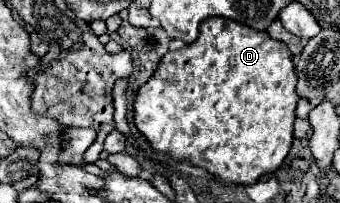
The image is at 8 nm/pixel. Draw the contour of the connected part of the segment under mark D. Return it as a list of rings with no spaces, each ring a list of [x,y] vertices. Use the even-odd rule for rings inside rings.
[[[207,18],[199,28],[199,38],[195,40],[195,44],[187,44],[177,52],[167,52],[163,56],[163,60],[159,62],[159,68],[155,70],[155,74],[139,88],[139,92],[135,96],[135,104],[133,104],[133,110],[135,110],[135,120],[133,122],[135,122],[137,130],[147,138],[147,142],[151,144],[151,148],[155,152],[163,152],[163,154],[167,154],[171,158],[177,158],[177,160],[189,160],[191,164],[207,170],[215,180],[219,180],[225,186],[229,186],[229,184],[249,186],[249,184],[255,184],[263,174],[275,172],[281,166],[281,162],[285,160],[285,156],[291,148],[295,104],[297,104],[297,98],[299,98],[297,92],[295,92],[295,86],[297,86],[297,74],[295,74],[295,66],[293,66],[291,52],[287,50],[287,46],[275,42],[273,38],[267,38],[265,32],[251,30],[251,28],[247,28],[243,24],[237,24],[233,20]]]

